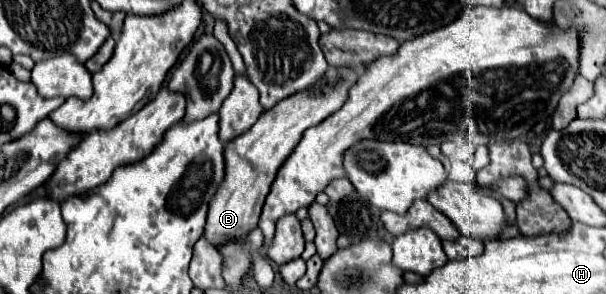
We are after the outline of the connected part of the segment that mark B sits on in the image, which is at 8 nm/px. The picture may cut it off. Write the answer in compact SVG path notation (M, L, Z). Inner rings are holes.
M340 68L340 76L342 76L342 84L322 94L314 96L310 92L298 92L290 98L284 98L284 102L278 102L274 108L264 112L250 130L236 136L232 142L224 144L226 174L224 174L224 182L218 186L208 206L208 218L204 228L204 238L214 248L220 248L228 242L244 242L244 244L248 242L248 230L258 228L258 216L262 212L264 200L270 192L270 184L274 182L282 162L292 154L304 130L316 126L344 104L348 96L348 88L358 78L356 72L350 68Z

